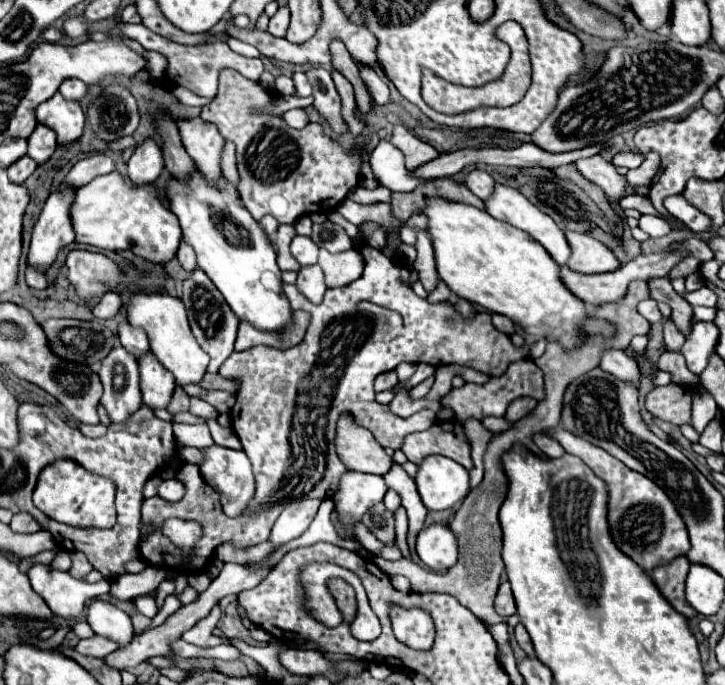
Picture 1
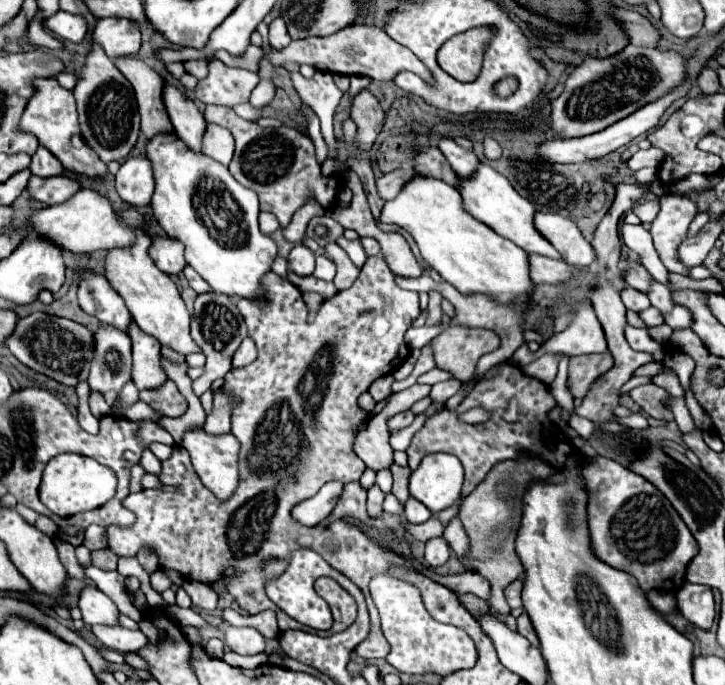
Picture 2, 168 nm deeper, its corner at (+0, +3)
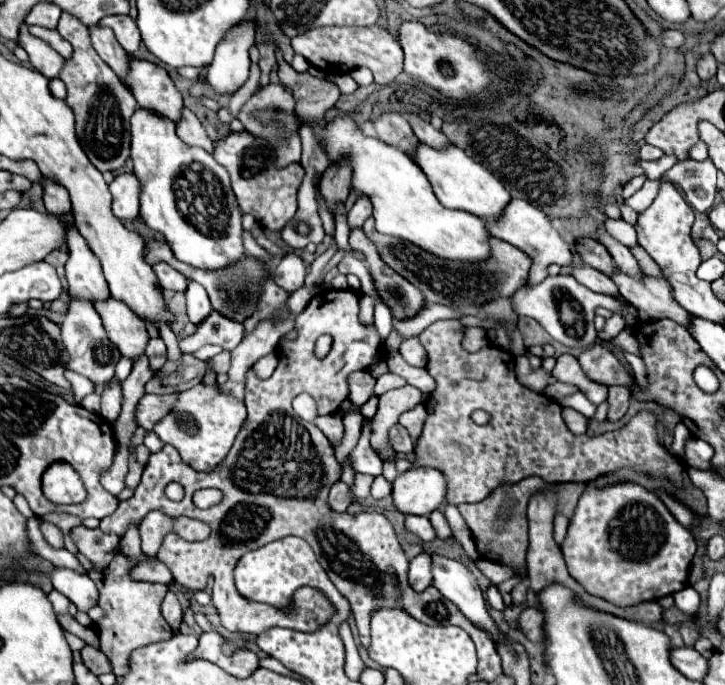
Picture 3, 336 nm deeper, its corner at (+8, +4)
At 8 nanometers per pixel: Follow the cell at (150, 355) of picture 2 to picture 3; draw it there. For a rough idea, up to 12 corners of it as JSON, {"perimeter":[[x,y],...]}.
{"perimeter":[[113,297],[95,305],[121,355],[139,359],[149,343],[145,323]]}

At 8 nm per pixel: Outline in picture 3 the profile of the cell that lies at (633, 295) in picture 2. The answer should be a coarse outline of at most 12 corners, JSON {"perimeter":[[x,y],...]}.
{"perimeter":[[587,265],[571,273],[595,293],[617,297],[617,285],[603,273]]}

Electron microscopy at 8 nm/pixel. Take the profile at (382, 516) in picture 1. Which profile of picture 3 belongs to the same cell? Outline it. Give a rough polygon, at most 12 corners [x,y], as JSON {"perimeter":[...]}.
{"perimeter":[[355,473],[355,497],[371,495],[373,477]]}

